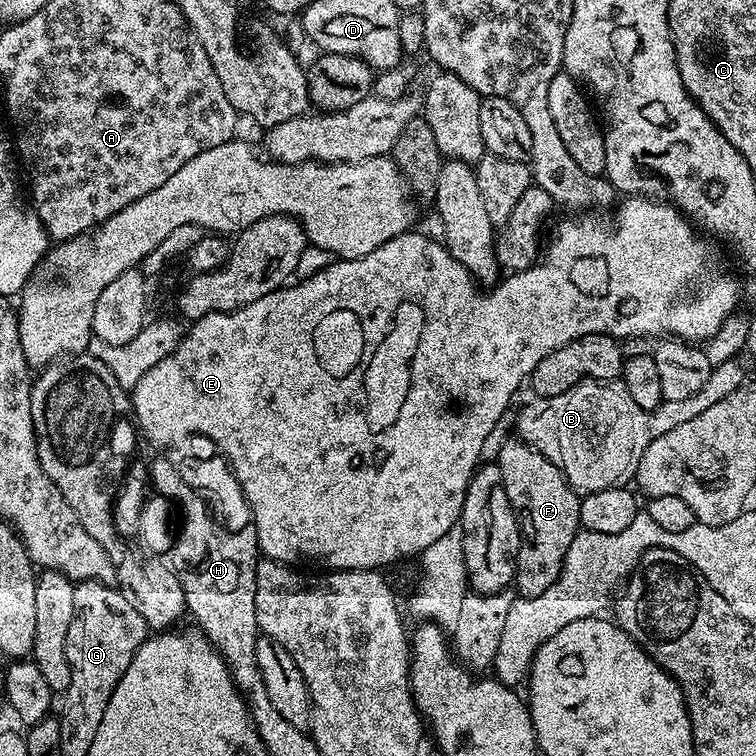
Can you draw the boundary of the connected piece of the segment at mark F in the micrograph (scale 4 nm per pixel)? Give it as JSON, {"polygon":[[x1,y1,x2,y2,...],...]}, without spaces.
{"polygon":[[519,438,506,440,495,463,500,466,502,486,512,503,523,540,516,551,514,588,520,596,537,596,542,594,542,590,550,590,560,577,566,550,570,550,570,542,574,542,576,533,581,531,581,497,569,486,554,462]]}

